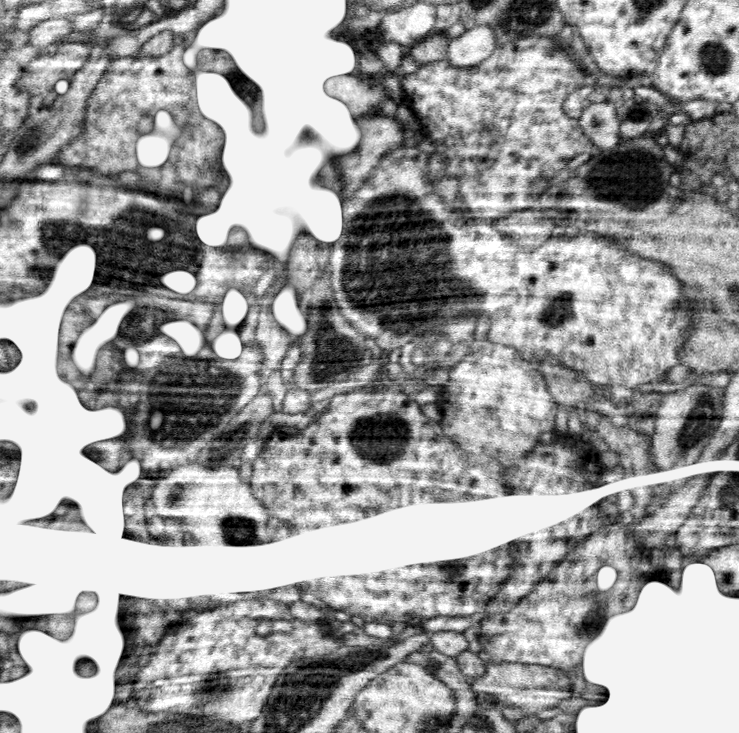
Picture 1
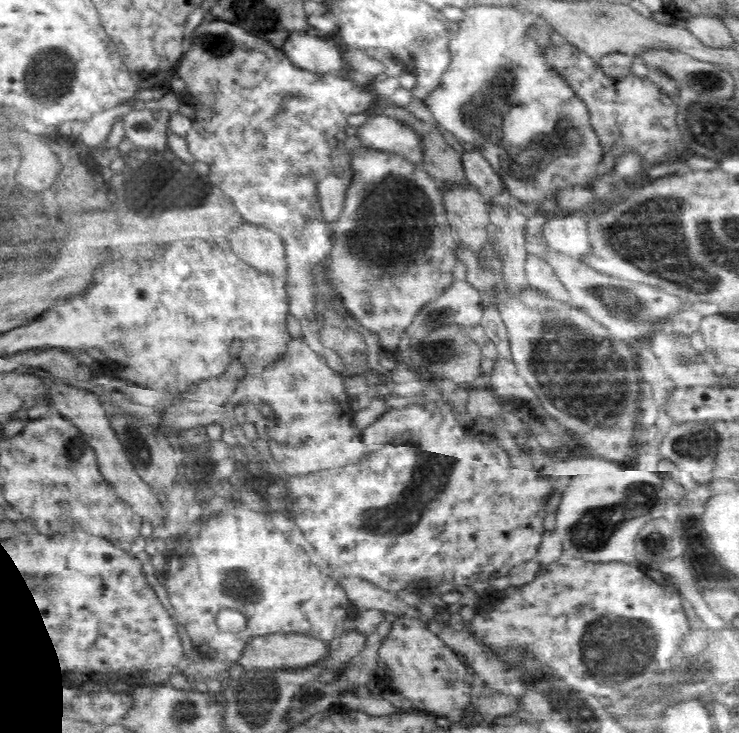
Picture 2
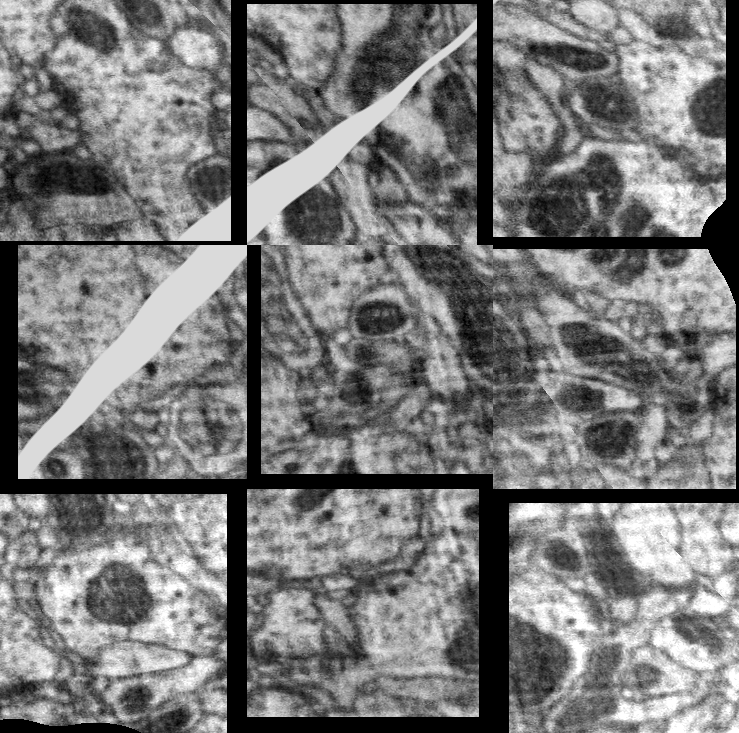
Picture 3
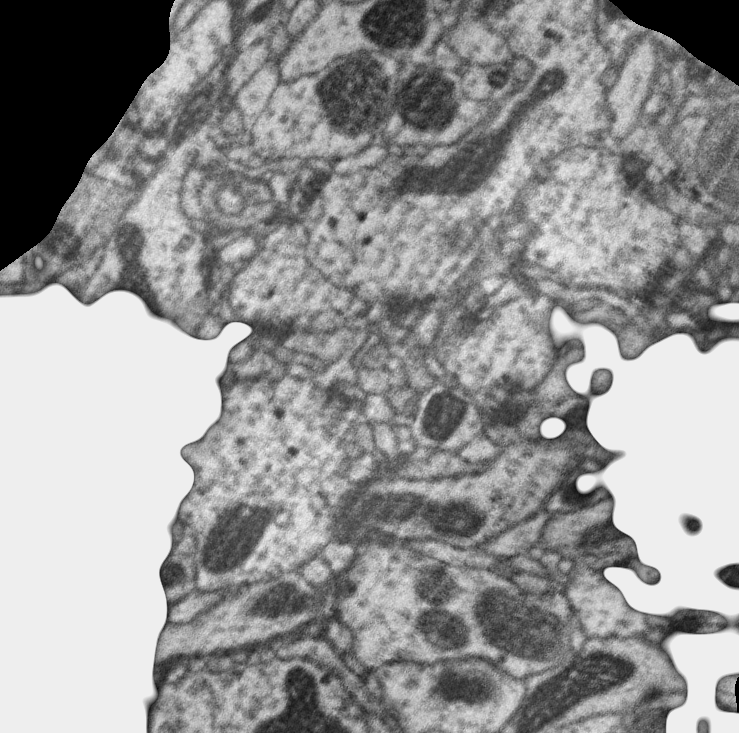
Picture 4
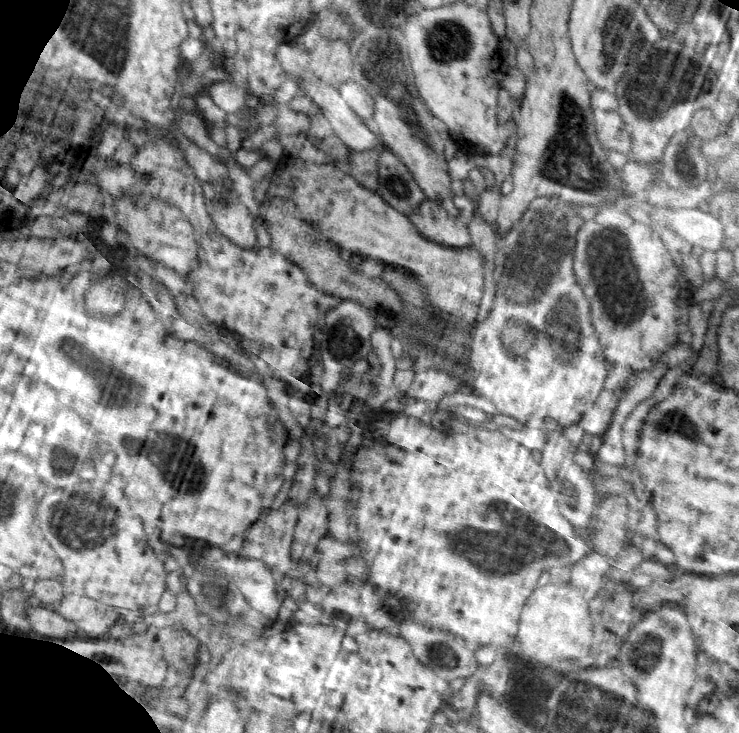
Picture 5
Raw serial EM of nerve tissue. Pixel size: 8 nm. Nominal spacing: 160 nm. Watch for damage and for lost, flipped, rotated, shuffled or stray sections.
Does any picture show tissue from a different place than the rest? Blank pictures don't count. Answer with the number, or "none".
none

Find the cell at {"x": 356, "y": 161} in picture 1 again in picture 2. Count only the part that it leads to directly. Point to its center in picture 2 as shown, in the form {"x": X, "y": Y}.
{"x": 384, "y": 133}

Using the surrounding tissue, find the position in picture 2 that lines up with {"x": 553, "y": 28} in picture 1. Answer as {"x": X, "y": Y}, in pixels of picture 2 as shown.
{"x": 222, "y": 21}

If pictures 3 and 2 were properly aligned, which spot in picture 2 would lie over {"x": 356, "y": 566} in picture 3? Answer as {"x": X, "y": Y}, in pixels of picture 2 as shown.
{"x": 470, "y": 582}

